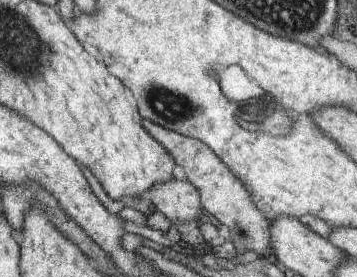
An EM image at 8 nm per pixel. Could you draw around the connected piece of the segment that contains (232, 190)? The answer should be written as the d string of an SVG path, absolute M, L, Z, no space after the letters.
M145 120L143 127L162 143L174 156L175 162L183 167L187 181L198 188L202 198L203 209L212 214L228 234L229 240L235 248L252 256L264 257L261 252L269 246L269 222L261 216L261 212L254 206L250 192L243 187L242 180L215 155L207 143L201 140L181 135L158 126L151 120Z

